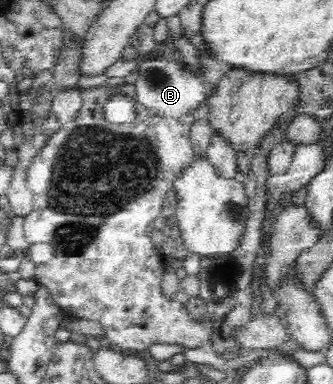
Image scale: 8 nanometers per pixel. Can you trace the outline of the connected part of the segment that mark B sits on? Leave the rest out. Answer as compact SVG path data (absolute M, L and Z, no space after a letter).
M168 59L139 60L137 66L139 77L135 84L135 99L152 114L153 117L183 118L197 112L201 102L205 100L205 86L197 74L190 68L185 68L179 61Z

